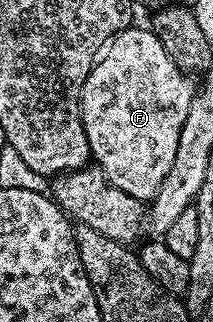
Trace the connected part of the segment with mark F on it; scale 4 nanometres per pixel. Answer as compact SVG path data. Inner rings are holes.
M129 25L119 31L110 40L107 50L92 64L92 72L86 77L80 91L80 116L95 166L101 167L104 175L118 185L122 193L130 193L130 197L141 201L150 201L174 165L178 137L182 133L186 113L190 113L194 83L188 80L191 78L185 72L178 69L178 65L174 65L174 61L170 61L170 53L162 49L162 41L158 41L151 29L144 28L143 31L136 26Z

